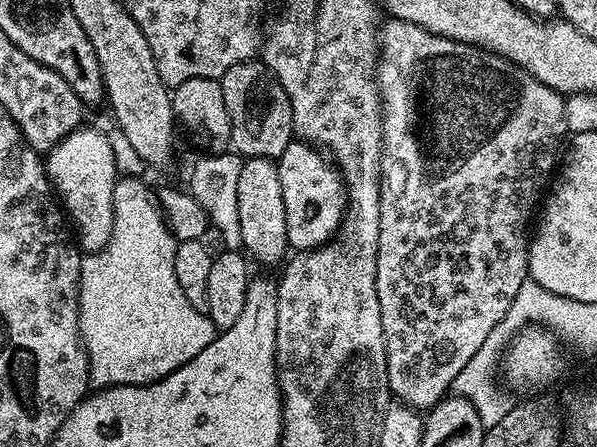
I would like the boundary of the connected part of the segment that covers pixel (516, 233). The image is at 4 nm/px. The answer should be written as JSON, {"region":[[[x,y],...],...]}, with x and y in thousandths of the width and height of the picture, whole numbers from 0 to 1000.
{"region":[[[650,43],[650,49],[645,56],[642,49],[633,65],[630,188],[637,195],[637,230],[643,266],[640,275],[643,324],[637,333],[637,515],[630,573],[633,678],[650,682],[650,700],[657,700],[657,691],[677,691],[677,700],[683,700],[683,691],[724,691],[724,700],[730,700],[730,691],[854,696],[854,678],[861,678],[861,660],[868,660],[868,642],[874,642],[874,633],[886,626],[888,506],[906,456],[908,434],[933,376],[935,345],[951,298],[945,264],[946,219],[921,195],[915,195],[915,186],[889,172],[879,154],[868,152],[859,136],[849,136],[846,128],[838,128],[819,110],[806,110],[801,101],[782,101],[752,83],[735,83],[715,74],[693,51],[662,43]]]}

